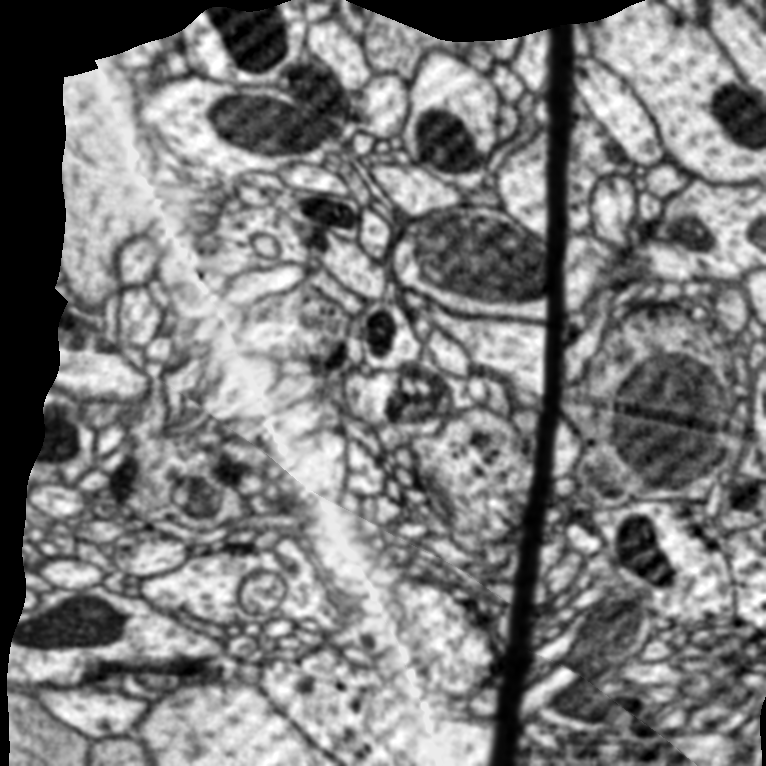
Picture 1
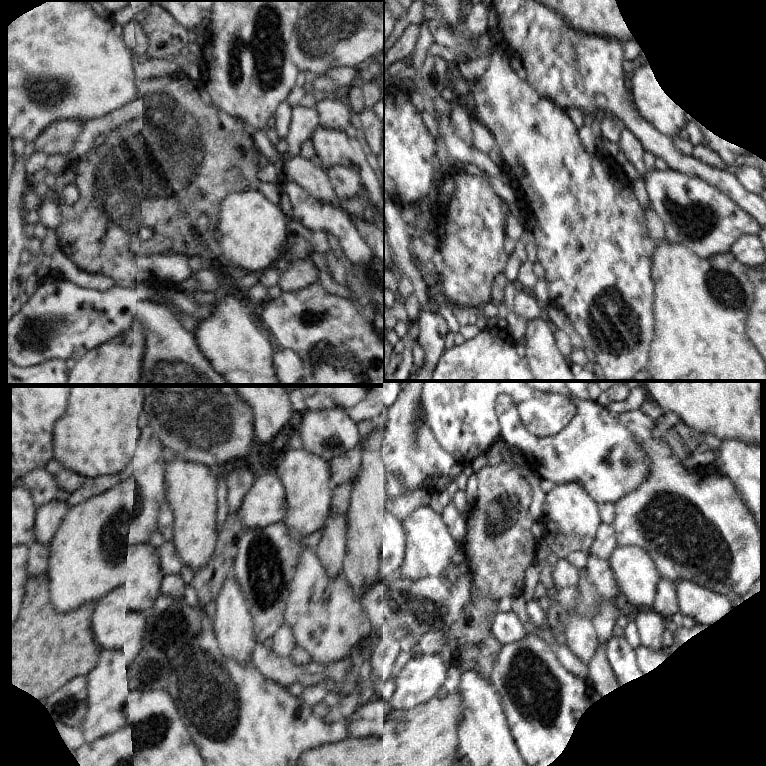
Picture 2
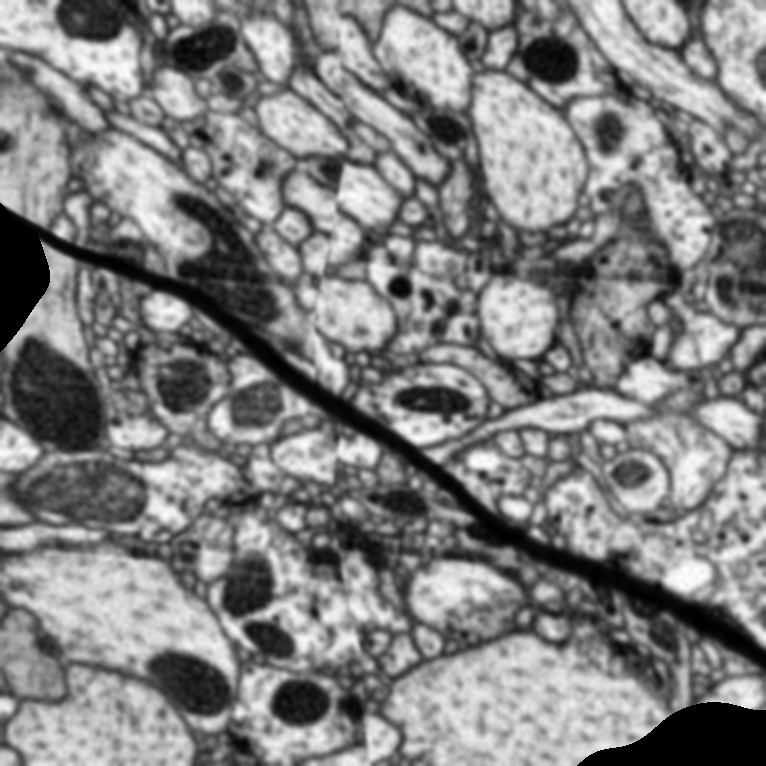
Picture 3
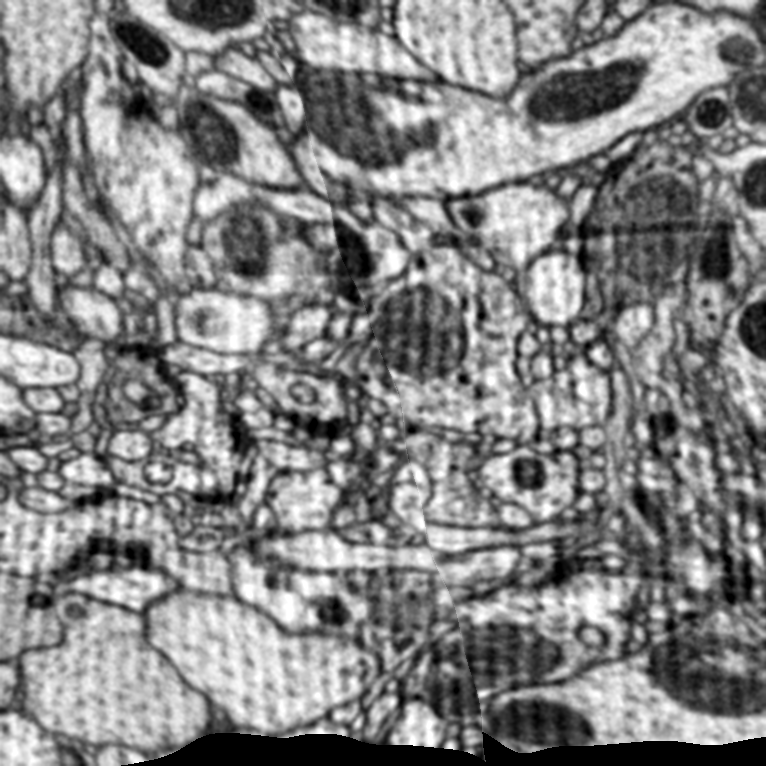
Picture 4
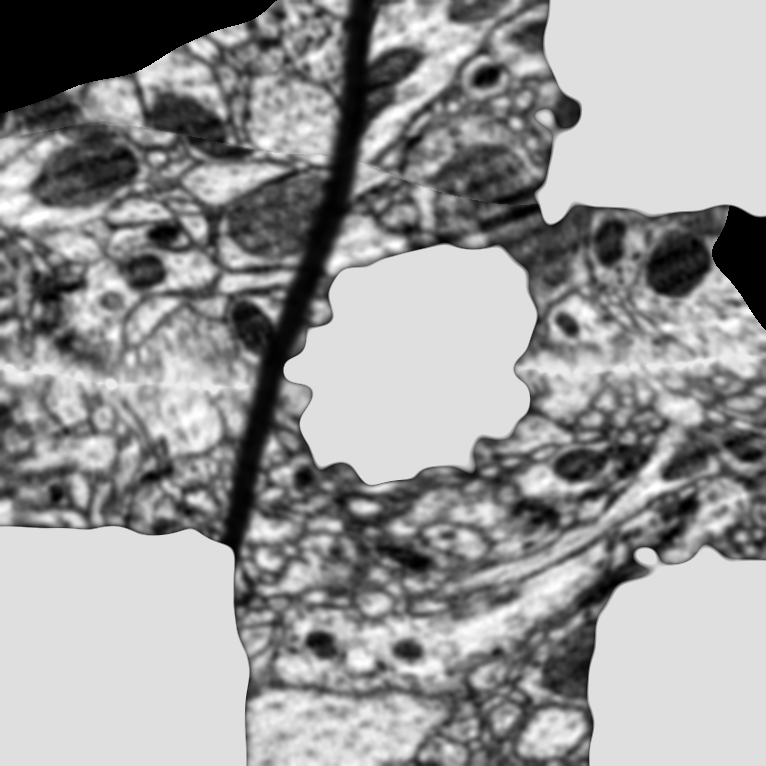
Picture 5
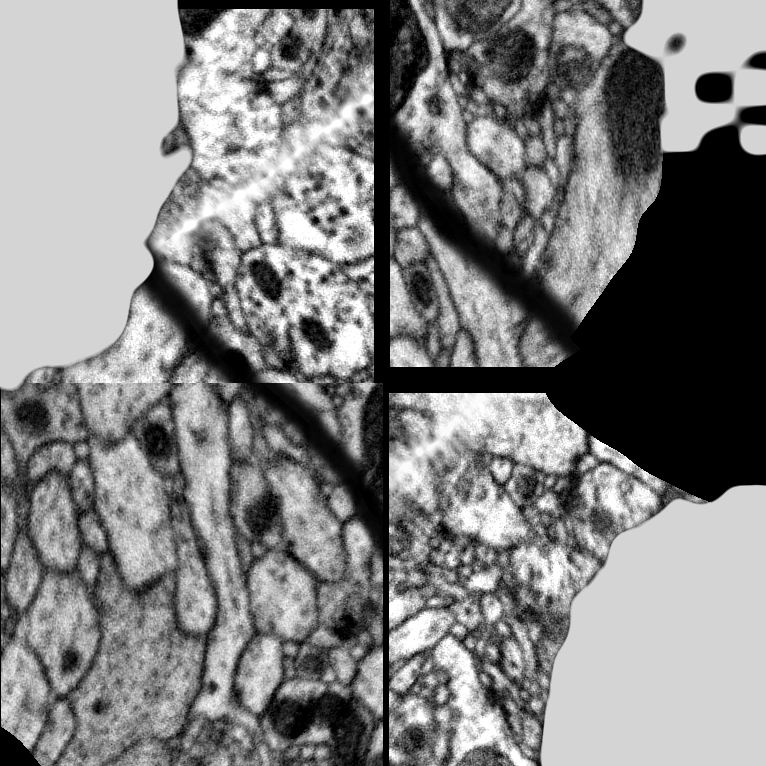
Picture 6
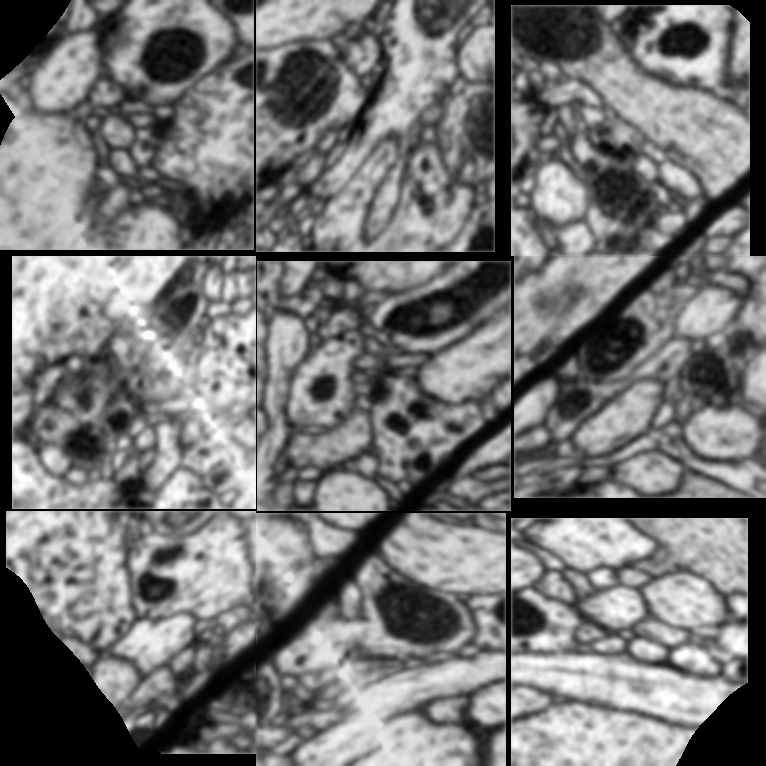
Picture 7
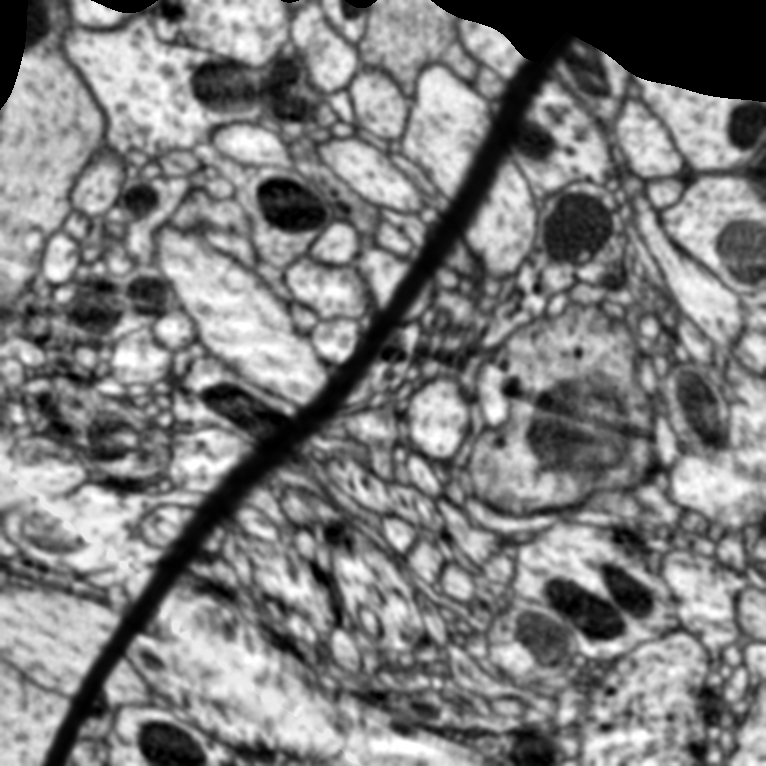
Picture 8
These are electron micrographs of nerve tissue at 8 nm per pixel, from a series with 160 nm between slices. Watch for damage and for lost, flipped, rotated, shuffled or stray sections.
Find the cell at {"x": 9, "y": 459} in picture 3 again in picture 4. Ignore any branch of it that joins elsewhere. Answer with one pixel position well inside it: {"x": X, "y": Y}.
{"x": 87, "y": 470}

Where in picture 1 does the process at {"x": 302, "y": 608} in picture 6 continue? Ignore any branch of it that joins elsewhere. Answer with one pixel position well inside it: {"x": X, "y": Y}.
{"x": 414, "y": 192}

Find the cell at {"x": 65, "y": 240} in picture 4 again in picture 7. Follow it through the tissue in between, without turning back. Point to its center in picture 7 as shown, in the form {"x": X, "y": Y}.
{"x": 681, "y": 180}

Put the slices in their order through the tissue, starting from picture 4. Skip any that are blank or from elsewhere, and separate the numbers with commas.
4, 5, 1, 2, 8, 7, 3, 6

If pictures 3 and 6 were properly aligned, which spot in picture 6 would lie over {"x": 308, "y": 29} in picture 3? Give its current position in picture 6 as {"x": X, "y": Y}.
{"x": 198, "y": 682}

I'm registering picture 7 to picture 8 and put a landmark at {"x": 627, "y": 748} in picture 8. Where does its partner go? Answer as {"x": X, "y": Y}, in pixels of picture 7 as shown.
{"x": 40, "y": 531}

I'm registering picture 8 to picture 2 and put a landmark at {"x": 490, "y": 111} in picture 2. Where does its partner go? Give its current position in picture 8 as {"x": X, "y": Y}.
{"x": 358, "y": 706}

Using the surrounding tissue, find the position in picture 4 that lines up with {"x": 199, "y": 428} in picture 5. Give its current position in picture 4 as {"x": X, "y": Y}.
{"x": 217, "y": 330}

